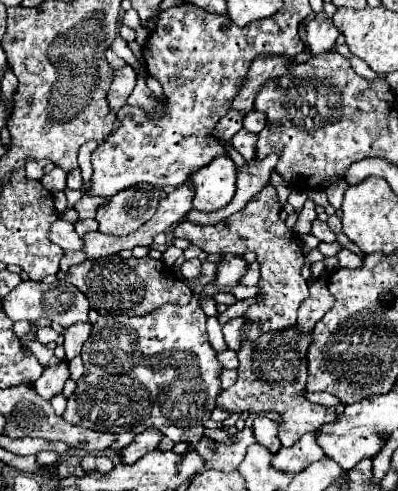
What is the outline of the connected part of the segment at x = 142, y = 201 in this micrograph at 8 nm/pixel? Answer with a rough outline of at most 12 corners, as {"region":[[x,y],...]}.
{"region":[[151,185],[123,189],[97,209],[101,233],[127,235],[161,201]]}

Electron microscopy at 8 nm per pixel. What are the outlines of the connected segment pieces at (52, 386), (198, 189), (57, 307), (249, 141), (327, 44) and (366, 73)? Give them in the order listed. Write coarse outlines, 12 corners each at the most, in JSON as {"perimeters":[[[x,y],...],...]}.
{"perimeters":[[[67,363],[45,367],[33,383],[41,397],[51,401],[69,379]],[[231,157],[201,167],[193,181],[193,209],[213,213],[235,195]],[[21,281],[3,297],[11,321],[87,321],[89,303],[67,281]],[[245,129],[233,135],[231,145],[251,161],[257,135]],[[319,13],[307,23],[311,55],[331,51],[341,31]],[[351,57],[351,67],[357,75],[367,77],[369,81],[379,75],[365,65],[359,57]]]}

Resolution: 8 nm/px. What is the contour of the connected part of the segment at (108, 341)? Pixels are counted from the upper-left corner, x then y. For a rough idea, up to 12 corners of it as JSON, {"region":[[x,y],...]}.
{"region":[[201,299],[93,323],[63,419],[195,447],[221,391]]}

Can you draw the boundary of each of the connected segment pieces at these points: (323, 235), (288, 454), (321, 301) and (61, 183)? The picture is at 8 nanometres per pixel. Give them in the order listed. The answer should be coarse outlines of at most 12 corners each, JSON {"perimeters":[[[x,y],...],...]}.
{"perimeters":[[[313,221],[311,233],[319,241],[333,243],[335,233],[327,223]],[[317,431],[281,447],[273,467],[297,473],[323,457]],[[325,279],[311,283],[311,295],[299,307],[301,331],[333,307]],[[55,167],[41,177],[45,189],[55,193],[65,189],[65,169]]]}

